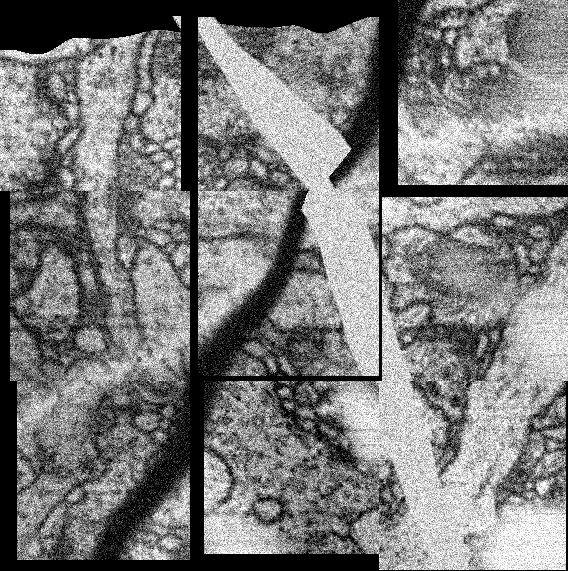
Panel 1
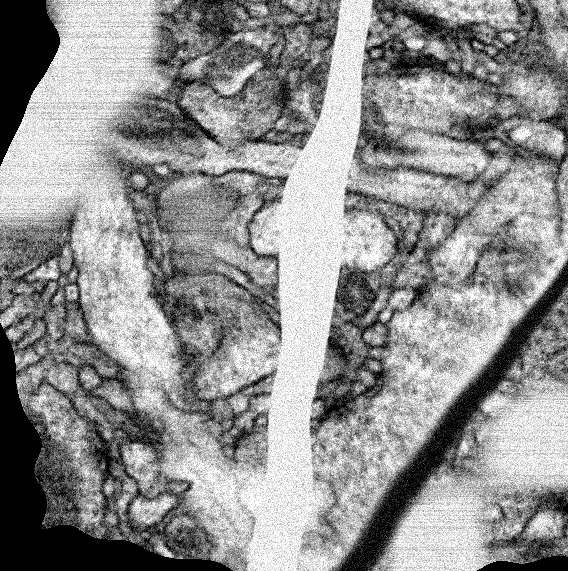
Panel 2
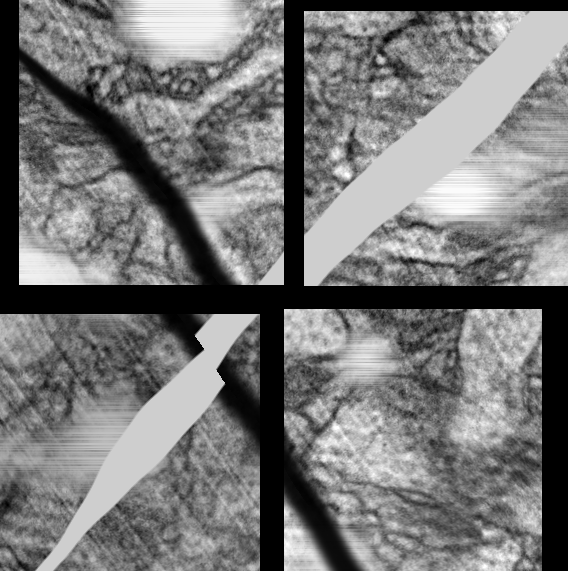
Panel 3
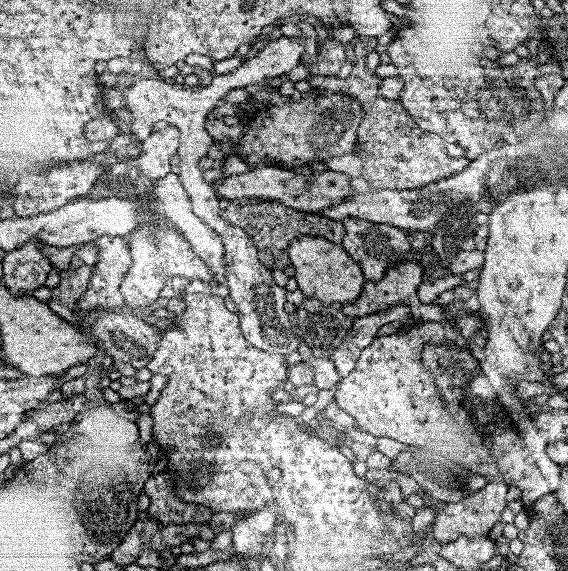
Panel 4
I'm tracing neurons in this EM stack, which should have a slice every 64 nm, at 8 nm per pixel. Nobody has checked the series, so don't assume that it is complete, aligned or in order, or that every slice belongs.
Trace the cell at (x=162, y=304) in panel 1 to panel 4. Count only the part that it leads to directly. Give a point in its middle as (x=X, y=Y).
(x=158, y=253)

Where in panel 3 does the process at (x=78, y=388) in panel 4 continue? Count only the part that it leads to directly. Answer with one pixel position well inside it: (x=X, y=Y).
(x=63, y=372)

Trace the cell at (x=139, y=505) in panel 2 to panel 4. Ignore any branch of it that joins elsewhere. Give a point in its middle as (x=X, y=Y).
(x=466, y=554)

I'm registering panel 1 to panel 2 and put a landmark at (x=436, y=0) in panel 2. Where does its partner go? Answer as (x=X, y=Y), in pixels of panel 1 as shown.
(x=238, y=117)

